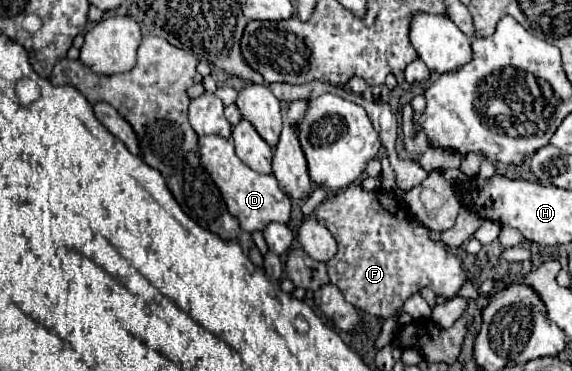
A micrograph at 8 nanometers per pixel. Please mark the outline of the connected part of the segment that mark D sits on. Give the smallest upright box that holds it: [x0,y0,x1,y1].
[198,135,292,233]

